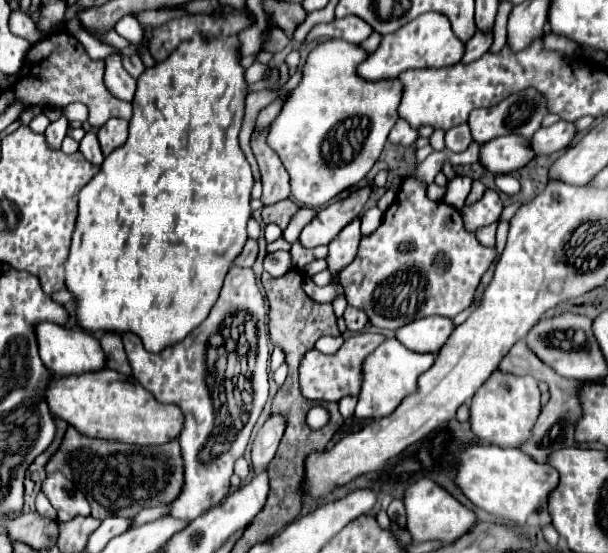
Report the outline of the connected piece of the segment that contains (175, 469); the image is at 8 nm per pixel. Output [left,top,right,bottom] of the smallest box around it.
[45,426,183,520]

